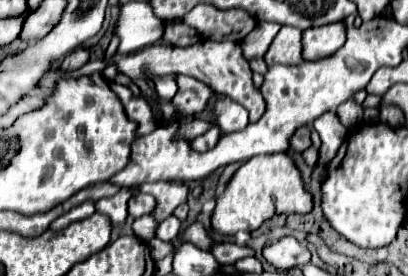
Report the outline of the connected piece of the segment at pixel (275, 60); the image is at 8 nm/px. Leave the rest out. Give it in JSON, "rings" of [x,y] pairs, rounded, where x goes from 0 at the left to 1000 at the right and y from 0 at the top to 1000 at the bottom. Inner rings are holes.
{"rings":[[[689,94],[679,130],[669,138],[654,196],[654,239],[674,232],[733,232],[738,225],[738,109],[713,94]]]}

